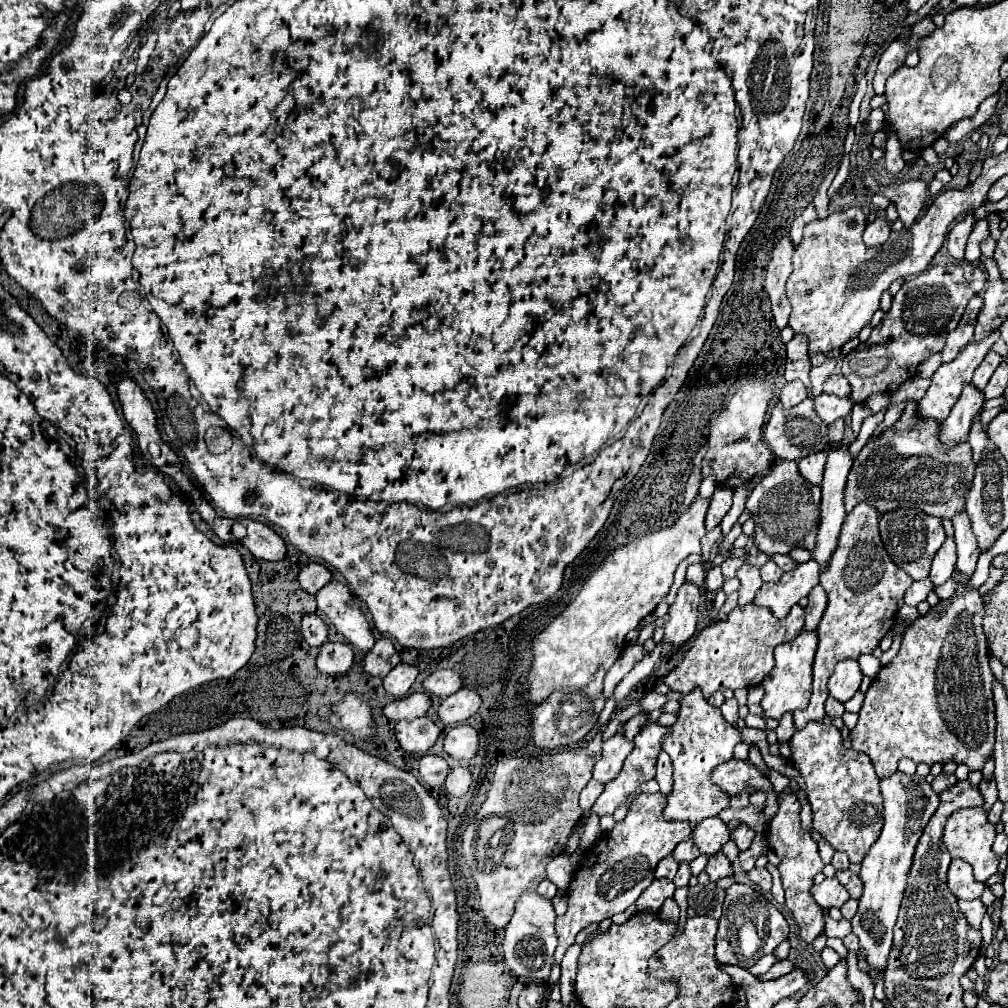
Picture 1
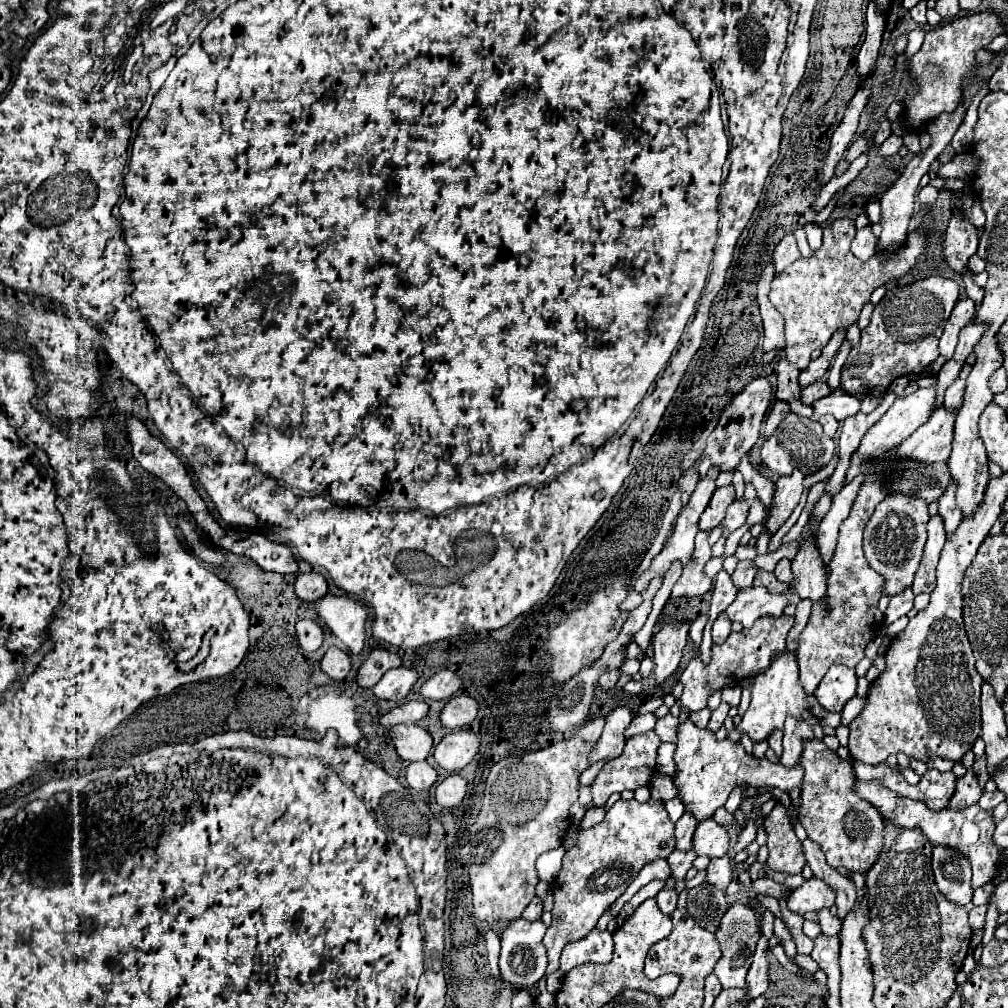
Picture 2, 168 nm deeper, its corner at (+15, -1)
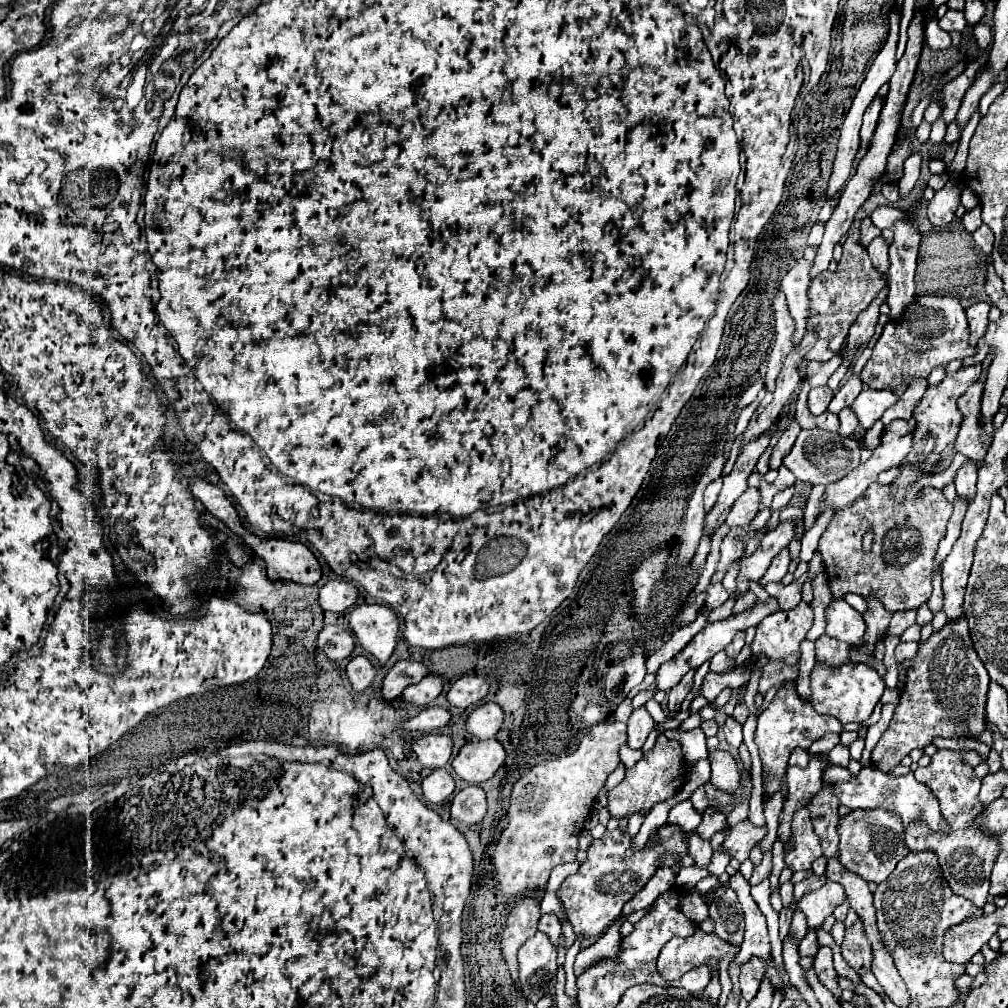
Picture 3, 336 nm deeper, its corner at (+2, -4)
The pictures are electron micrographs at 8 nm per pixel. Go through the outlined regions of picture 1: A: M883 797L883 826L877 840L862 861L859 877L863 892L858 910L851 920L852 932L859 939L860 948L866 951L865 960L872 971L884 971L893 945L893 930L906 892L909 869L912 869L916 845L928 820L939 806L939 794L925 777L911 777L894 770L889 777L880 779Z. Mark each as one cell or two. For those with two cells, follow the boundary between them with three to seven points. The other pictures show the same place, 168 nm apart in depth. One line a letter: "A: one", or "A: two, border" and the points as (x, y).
A: one

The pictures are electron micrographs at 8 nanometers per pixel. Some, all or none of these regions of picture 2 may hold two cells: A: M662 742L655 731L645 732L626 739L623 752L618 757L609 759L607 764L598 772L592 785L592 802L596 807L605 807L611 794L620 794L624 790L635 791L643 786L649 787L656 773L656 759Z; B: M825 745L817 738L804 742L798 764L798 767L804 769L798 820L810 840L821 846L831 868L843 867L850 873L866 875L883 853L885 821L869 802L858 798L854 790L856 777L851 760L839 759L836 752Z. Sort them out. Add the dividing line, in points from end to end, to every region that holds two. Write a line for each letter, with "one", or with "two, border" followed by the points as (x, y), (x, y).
A: one
B: one

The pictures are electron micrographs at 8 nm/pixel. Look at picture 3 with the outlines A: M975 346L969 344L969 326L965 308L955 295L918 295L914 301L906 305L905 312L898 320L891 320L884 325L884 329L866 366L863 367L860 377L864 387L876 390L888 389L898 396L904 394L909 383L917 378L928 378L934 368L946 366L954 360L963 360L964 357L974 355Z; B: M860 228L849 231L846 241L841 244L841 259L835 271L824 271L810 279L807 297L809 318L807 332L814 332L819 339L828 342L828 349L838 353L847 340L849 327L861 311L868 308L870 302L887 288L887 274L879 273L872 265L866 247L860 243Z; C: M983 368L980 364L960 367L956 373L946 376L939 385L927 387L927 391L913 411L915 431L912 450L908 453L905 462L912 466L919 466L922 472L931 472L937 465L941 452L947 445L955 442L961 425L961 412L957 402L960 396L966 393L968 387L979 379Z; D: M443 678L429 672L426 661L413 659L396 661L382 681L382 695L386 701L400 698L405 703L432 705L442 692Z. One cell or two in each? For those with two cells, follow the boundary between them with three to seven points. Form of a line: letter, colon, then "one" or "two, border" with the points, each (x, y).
A: one
B: one
C: one
D: two, border (429, 673), (420, 680), (406, 686), (400, 697)

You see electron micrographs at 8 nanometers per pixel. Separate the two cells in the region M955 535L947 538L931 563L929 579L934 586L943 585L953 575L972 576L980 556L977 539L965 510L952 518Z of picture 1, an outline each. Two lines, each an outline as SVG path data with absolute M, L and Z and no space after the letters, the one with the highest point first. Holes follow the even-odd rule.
M961 510L961 513L955 515L951 521L954 526L954 541L957 547L956 575L972 576L975 573L980 554L968 515L965 510Z
M947 538L936 552L931 563L929 579L934 586L943 585L947 579L956 575L957 547L954 538Z

